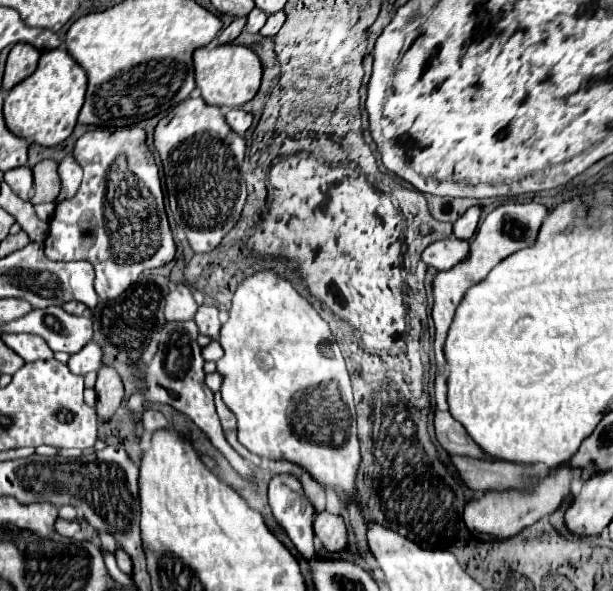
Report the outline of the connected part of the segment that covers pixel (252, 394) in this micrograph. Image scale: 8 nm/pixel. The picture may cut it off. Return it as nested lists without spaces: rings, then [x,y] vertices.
[[[259,270],[251,276],[247,276],[235,296],[233,296],[233,304],[229,310],[229,320],[221,326],[219,332],[219,344],[225,350],[225,356],[217,362],[217,372],[223,376],[223,384],[221,384],[221,396],[223,402],[233,410],[233,414],[237,416],[237,426],[239,426],[239,442],[251,450],[253,454],[261,456],[261,458],[285,458],[289,462],[301,464],[319,484],[323,486],[333,486],[333,488],[343,488],[343,492],[347,496],[355,494],[355,476],[357,476],[357,466],[361,464],[361,454],[359,454],[359,440],[357,440],[357,424],[355,424],[355,406],[353,406],[353,392],[351,392],[351,380],[349,380],[349,372],[345,366],[345,358],[339,350],[339,344],[335,340],[335,336],[331,334],[329,324],[319,316],[319,312],[313,308],[313,304],[301,296],[295,286],[279,276],[275,270]]]

